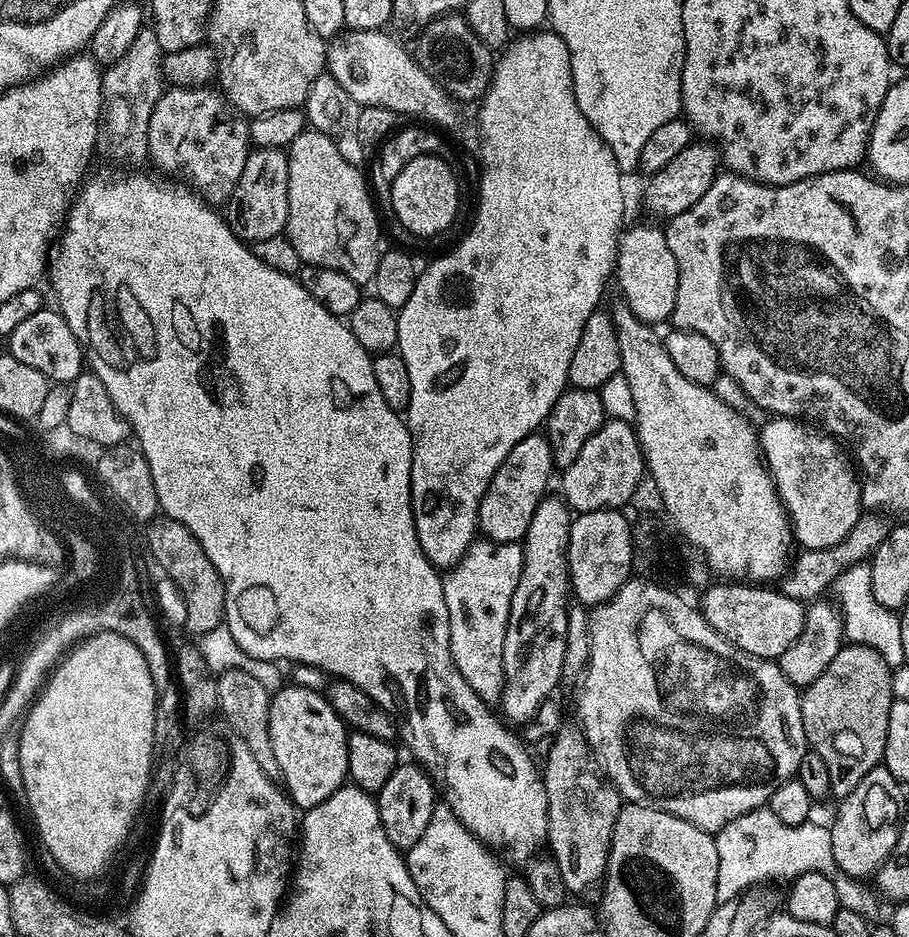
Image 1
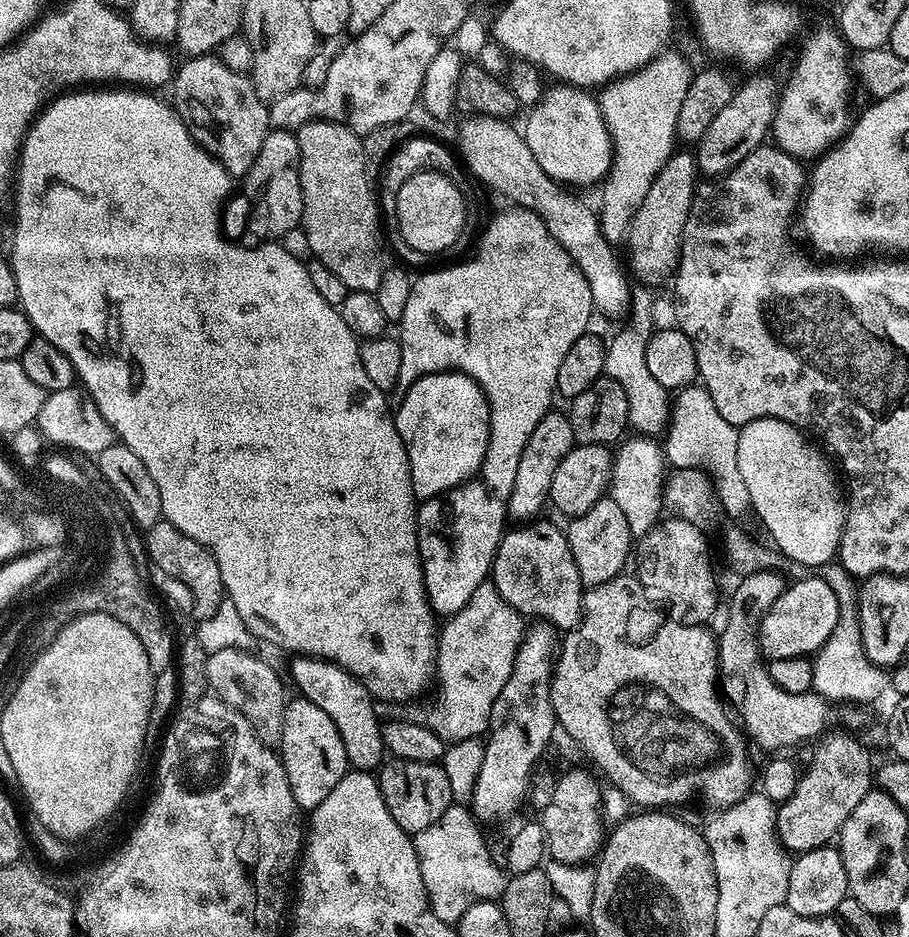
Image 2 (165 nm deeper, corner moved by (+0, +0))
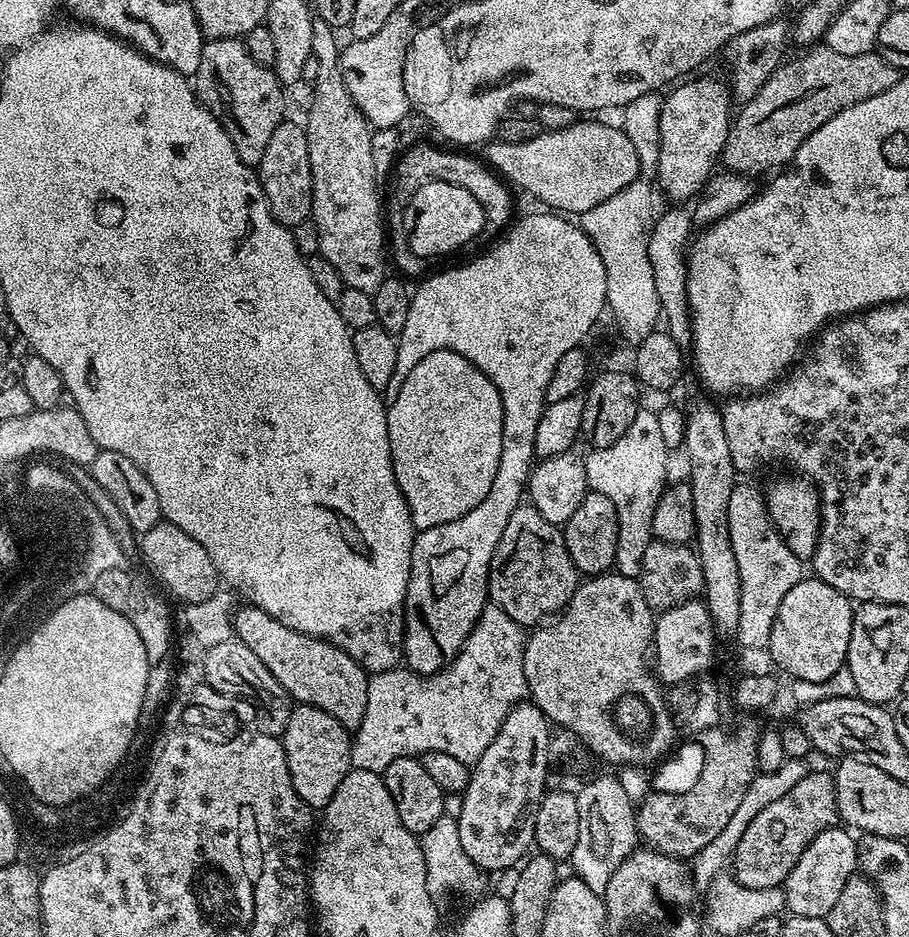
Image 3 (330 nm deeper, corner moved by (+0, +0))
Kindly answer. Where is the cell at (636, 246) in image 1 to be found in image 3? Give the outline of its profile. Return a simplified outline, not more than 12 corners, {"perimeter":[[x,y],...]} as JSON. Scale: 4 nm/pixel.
{"perimeter":[[677,83],[660,105],[656,176],[703,192],[730,127],[729,85]]}

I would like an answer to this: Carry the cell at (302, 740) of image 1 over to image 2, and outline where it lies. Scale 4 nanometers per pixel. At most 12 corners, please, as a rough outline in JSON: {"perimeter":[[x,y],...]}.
{"perimeter":[[314,702],[284,706],[290,794],[316,808],[350,770],[340,728]]}

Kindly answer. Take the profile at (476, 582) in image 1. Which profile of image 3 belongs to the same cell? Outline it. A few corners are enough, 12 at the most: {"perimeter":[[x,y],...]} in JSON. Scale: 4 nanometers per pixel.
{"perimeter":[[486,606],[433,676],[368,677],[352,768],[475,766],[528,696],[525,629]]}

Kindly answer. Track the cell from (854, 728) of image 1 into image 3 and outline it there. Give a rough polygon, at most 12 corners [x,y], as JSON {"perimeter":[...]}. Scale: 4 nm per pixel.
{"perimeter":[[809,771],[746,827],[731,875],[781,887],[837,820],[835,779]]}

